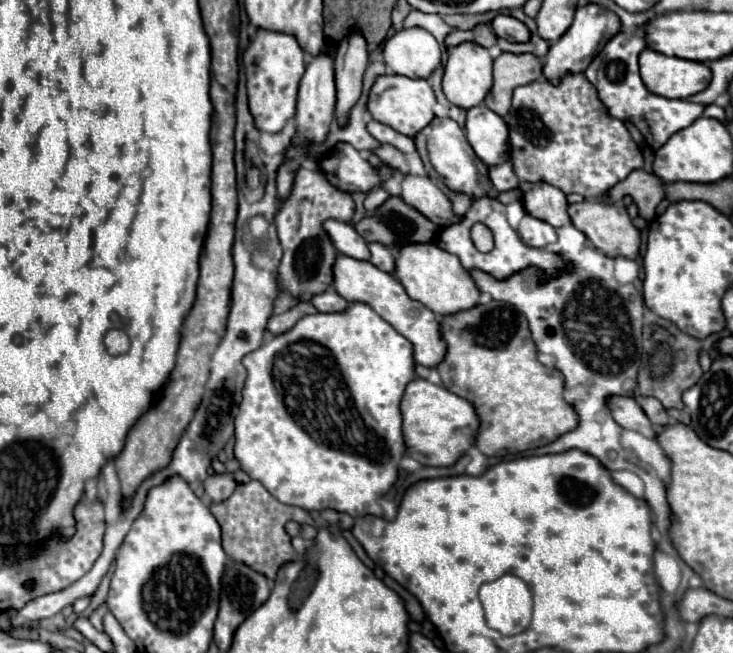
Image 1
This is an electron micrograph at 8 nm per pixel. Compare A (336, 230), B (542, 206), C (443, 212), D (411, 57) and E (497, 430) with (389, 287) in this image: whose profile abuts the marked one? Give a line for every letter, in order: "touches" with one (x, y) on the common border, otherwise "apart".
A: touches (353, 257)
B: apart
C: apart
D: apart
E: touches (443, 342)

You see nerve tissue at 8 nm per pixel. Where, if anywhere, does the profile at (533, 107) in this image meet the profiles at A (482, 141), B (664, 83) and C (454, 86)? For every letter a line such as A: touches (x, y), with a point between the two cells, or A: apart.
A: touches (508, 144)
B: apart
C: apart

